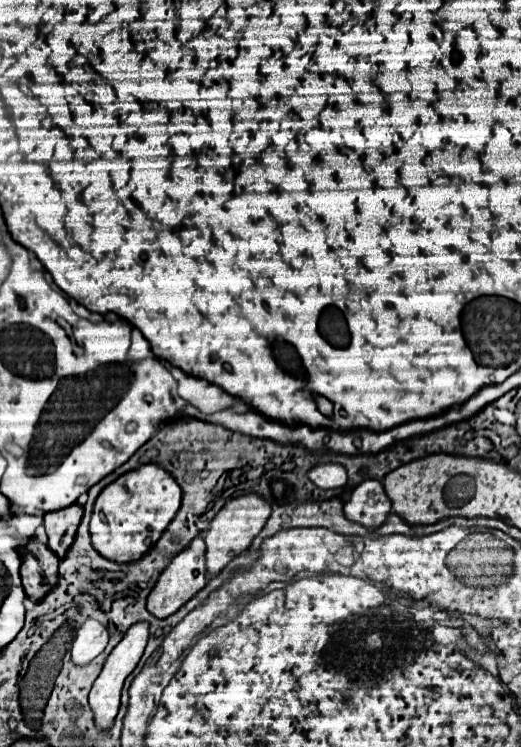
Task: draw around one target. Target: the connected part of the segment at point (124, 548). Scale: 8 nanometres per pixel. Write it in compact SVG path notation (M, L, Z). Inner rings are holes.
M148 463L118 477L96 499L90 521L92 547L110 561L132 563L142 559L166 531L168 523L180 509L182 491L174 477L160 465Z

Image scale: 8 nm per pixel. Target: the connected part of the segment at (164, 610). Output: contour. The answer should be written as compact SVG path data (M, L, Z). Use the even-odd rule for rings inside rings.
M194 539L190 543L188 549L180 551L172 563L164 569L164 573L160 575L156 587L152 589L152 593L148 595L148 611L158 617L158 619L166 619L172 613L176 613L186 601L190 601L204 585L206 585L206 561L204 561L204 541Z

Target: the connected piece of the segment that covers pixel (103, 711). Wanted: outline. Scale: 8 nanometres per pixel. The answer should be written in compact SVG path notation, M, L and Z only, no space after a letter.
M136 623L136 625L132 625L128 629L128 633L124 635L124 639L108 655L102 673L94 681L92 691L90 691L90 707L92 707L94 723L96 723L98 731L110 731L112 729L114 717L116 717L118 707L120 707L120 691L122 691L122 685L124 685L126 677L136 669L136 665L138 665L138 661L140 661L140 657L144 653L146 641L148 641L148 623Z

